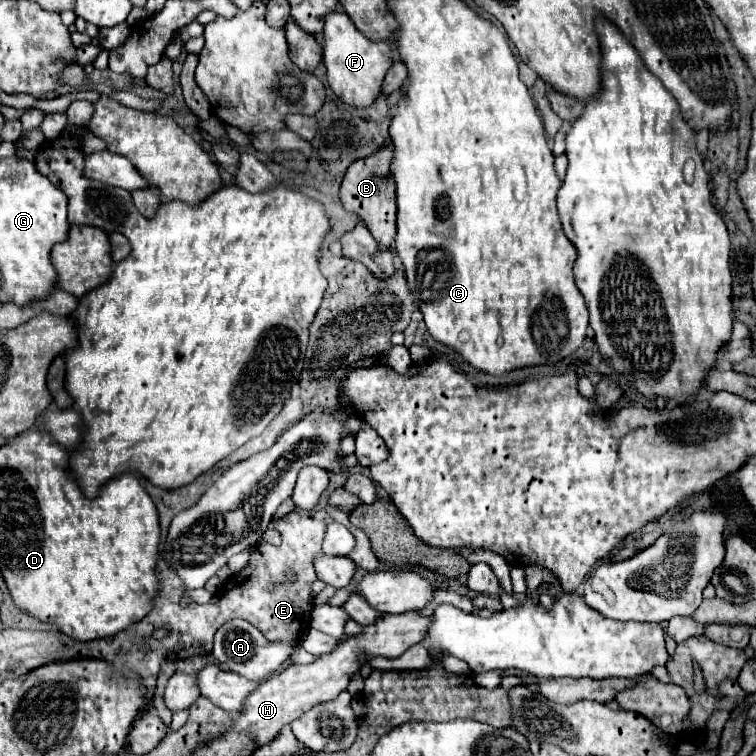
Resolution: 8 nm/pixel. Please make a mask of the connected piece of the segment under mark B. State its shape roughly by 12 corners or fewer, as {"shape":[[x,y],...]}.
{"shape":[[391,147],[349,165],[341,203],[381,249],[395,239]]}

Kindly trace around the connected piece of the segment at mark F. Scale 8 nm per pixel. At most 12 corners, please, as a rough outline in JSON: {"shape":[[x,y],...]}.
{"shape":[[343,11],[325,15],[323,63],[333,93],[367,107],[393,63]]}

